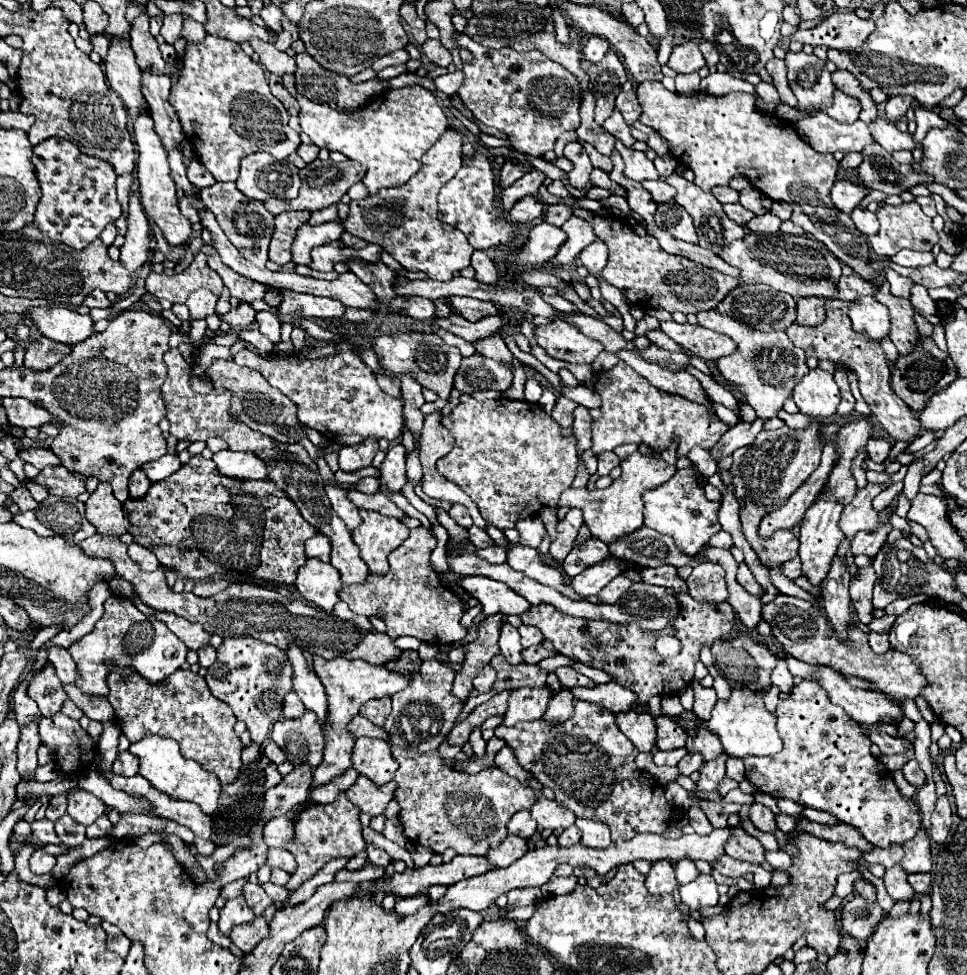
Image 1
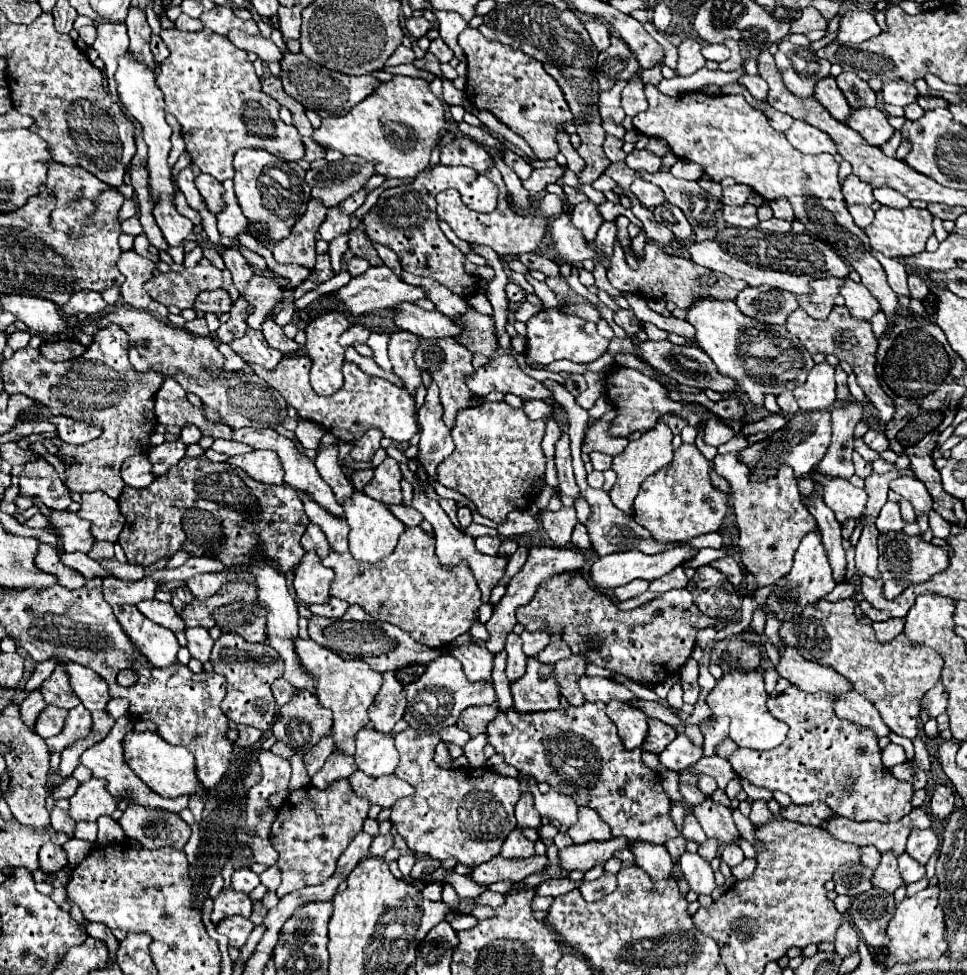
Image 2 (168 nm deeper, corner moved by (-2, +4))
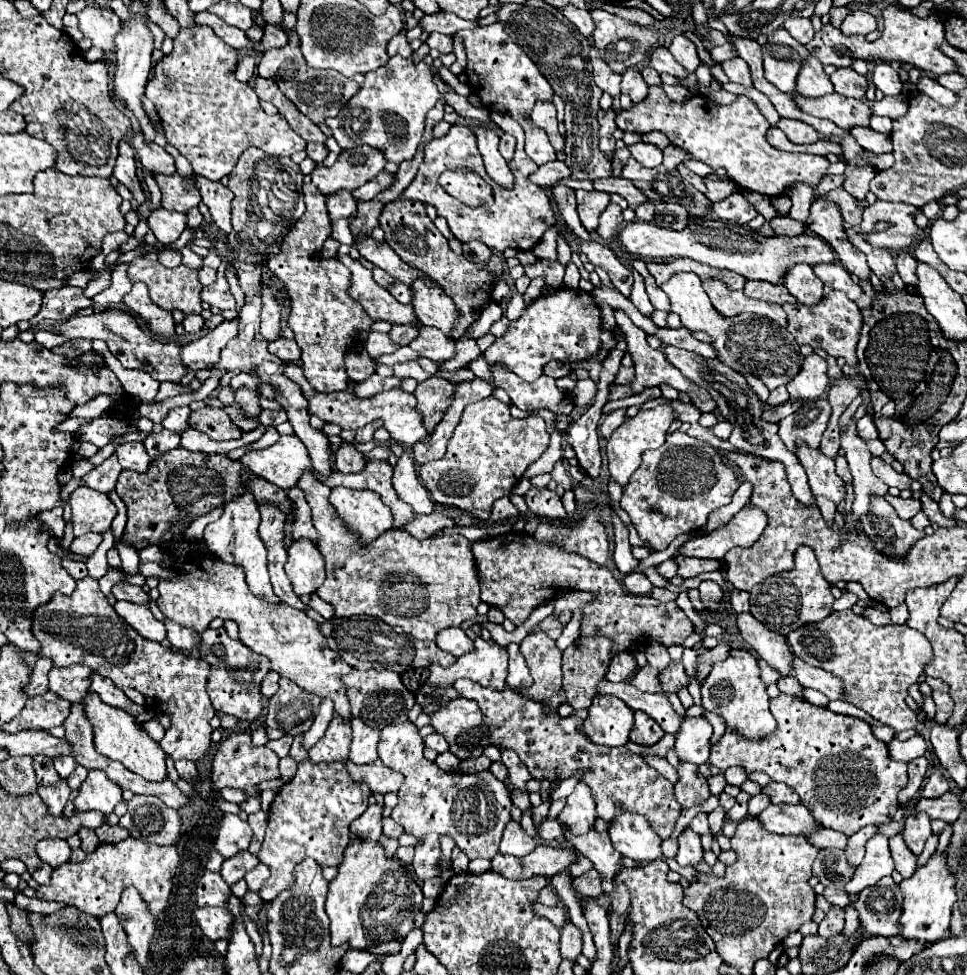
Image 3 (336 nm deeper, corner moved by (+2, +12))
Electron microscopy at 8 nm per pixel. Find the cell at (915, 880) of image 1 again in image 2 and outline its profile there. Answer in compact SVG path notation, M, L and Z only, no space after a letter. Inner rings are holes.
M908 853L898 857L898 865L900 865L900 875L902 875L904 883L914 883L914 881L918 881L918 879L922 879L926 875L924 865L914 861Z

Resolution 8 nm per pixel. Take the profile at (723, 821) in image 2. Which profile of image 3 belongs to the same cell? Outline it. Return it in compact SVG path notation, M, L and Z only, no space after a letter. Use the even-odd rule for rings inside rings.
M680 761L676 771L678 771L678 781L674 785L674 797L684 809L698 805L710 797L706 777L698 773L696 765L690 765L688 761Z

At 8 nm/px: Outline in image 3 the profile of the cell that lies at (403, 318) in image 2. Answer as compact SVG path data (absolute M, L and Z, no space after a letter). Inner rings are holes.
M338 255L338 261L342 261L352 271L352 287L350 295L356 299L364 311L372 319L384 319L390 323L416 323L416 313L412 305L398 303L386 289L374 283L372 271L366 269L360 261L354 261L350 255Z

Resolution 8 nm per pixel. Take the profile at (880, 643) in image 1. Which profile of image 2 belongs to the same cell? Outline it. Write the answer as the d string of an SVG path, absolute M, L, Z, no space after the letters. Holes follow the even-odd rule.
M888 619L888 621L882 621L882 623L872 623L872 629L878 637L878 641L882 643L890 643L896 635L902 633L904 629L904 619Z

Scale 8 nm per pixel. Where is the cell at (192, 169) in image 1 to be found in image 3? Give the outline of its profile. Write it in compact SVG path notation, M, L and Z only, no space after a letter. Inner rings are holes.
M196 177L196 189L202 195L202 203L210 209L210 215L214 217L214 223L228 235L232 231L230 225L230 201L232 193L228 187L224 187L218 181L210 181L206 177Z

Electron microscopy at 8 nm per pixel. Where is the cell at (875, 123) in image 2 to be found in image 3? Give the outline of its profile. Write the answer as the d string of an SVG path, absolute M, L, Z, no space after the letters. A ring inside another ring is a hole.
M790 91L790 95L794 97L796 105L804 113L820 117L820 119L828 119L840 125L842 129L852 129L856 125L868 127L870 123L870 109L860 99L848 99L838 93L816 97L816 99L808 99L796 91Z

